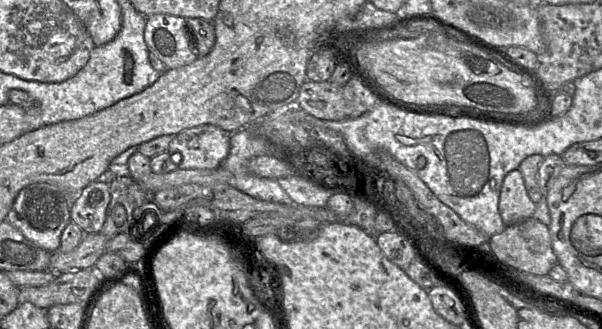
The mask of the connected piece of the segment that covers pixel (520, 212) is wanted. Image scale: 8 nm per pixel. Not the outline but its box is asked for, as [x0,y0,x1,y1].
[499,169,536,226]

